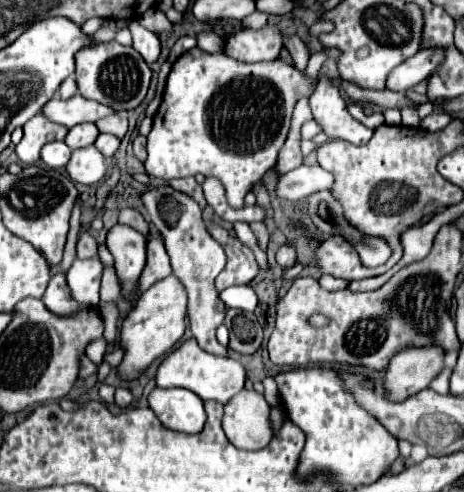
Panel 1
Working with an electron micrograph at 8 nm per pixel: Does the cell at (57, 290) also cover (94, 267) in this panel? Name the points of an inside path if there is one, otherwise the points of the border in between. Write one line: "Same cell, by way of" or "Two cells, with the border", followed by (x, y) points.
Two cells, with the border (66, 274), (66, 281), (69, 285), (73, 298), (79, 304), (82, 304), (84, 307)

